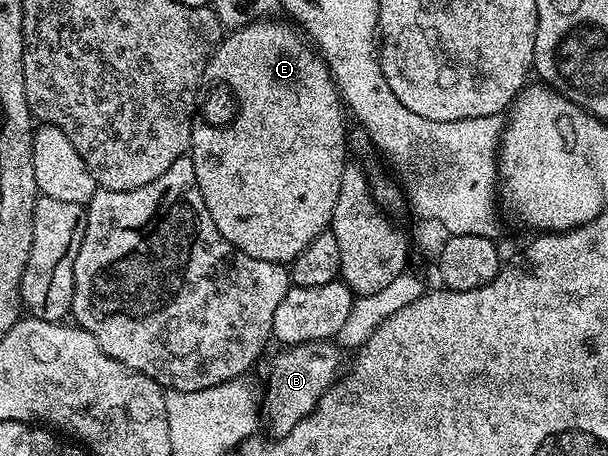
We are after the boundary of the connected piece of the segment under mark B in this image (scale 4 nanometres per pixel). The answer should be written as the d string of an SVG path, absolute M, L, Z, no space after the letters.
M334 340L330 341L307 341L304 345L293 345L287 348L284 348L282 351L283 353L279 353L276 355L275 358L271 361L271 370L267 373L267 405L265 401L265 425L268 425L269 428L272 429L274 436L276 438L281 438L285 434L287 434L289 431L293 431L293 427L297 427L297 423L301 419L305 419L308 415L308 413L311 413L313 410L315 410L315 404L319 402L321 399L321 395L327 390L330 385L334 385L336 381L339 380L341 374L344 372L345 369L345 361L343 365L343 354L344 350L340 348L338 344Z

